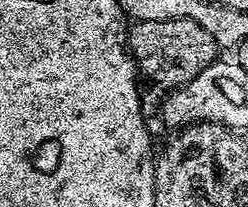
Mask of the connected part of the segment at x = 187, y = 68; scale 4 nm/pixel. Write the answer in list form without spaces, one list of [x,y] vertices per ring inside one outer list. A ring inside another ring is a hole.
[[[170,19],[169,21],[135,21],[127,32],[127,49],[142,78],[147,79],[162,93],[176,91],[184,87],[201,69],[216,62],[217,48],[215,38],[201,25],[188,19]]]

